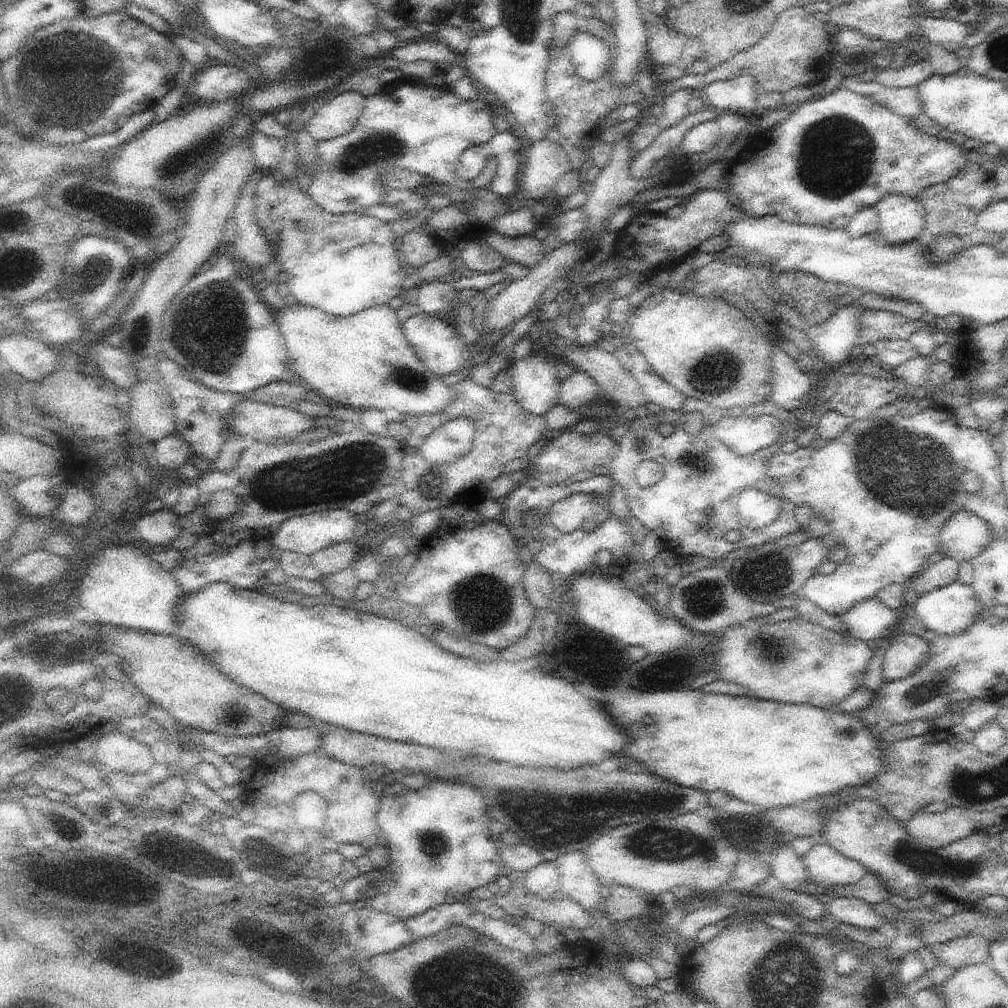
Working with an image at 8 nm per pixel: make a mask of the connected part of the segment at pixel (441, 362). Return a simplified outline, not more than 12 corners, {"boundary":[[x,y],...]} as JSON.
{"boundary":[[420,311],[403,329],[436,376],[458,372],[474,347],[456,328]]}

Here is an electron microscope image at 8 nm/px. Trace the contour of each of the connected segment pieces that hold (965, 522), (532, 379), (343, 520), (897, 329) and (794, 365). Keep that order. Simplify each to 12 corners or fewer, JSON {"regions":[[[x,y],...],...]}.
{"regions":[[[958,511],[941,528],[940,552],[973,562],[993,541],[982,517]],[[540,353],[507,366],[511,393],[544,416],[559,403],[559,361]],[[324,510],[284,521],[275,552],[312,556],[355,540],[356,516]],[[882,309],[862,313],[861,344],[904,339],[928,327]],[[773,344],[770,400],[794,412],[812,380],[796,359]]]}

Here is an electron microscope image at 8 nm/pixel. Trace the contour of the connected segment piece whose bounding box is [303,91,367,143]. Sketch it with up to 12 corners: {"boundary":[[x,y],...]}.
{"boundary":[[363,93],[322,102],[303,128],[318,143],[348,134]]}

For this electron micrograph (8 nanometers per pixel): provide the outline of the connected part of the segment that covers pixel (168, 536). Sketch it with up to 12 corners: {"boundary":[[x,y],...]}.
{"boundary":[[164,508],[144,515],[137,530],[154,546],[170,546],[182,528]]}

